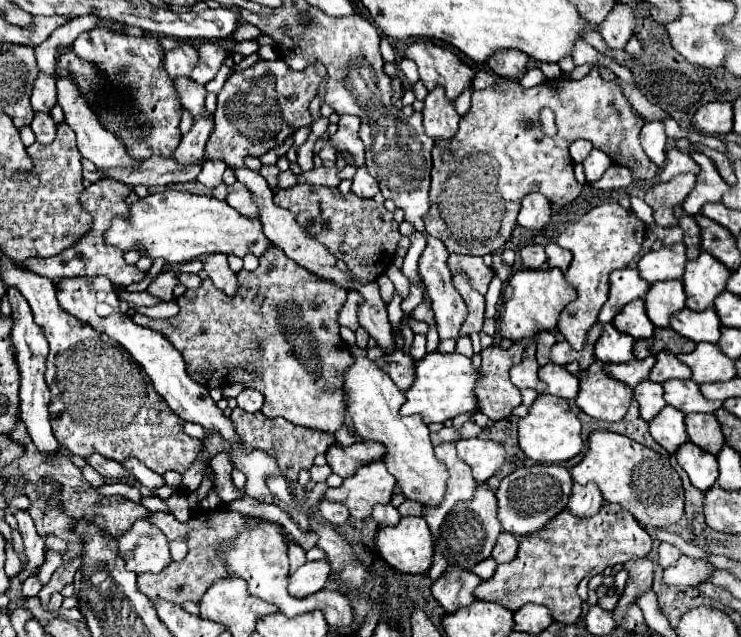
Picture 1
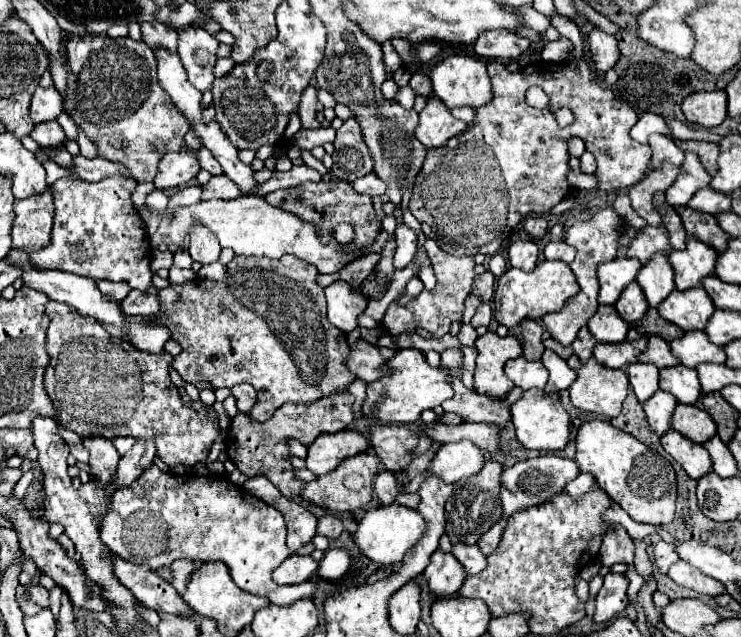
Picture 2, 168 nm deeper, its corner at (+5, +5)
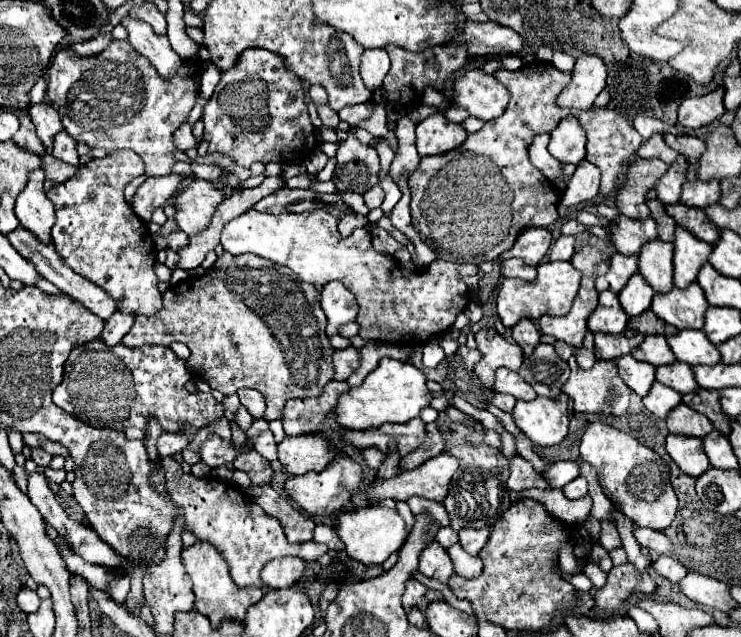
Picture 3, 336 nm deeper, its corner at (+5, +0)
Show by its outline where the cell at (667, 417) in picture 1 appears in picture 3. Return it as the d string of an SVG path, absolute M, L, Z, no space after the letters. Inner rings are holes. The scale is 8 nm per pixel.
M657 381L653 383L651 391L649 391L647 397L643 399L643 405L645 405L655 417L659 417L659 419L665 419L667 413L669 413L673 407L677 407L679 403L681 403L681 395L679 395L677 391L673 391L673 389L669 389L669 387L657 383Z

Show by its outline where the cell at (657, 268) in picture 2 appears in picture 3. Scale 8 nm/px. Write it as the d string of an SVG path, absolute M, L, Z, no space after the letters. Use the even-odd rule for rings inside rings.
M647 243L639 253L639 273L655 293L667 293L673 287L673 243Z

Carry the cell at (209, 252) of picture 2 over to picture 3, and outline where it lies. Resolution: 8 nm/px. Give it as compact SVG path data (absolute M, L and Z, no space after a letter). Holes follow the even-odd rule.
M203 179L191 181L175 199L175 207L177 207L175 221L179 229L185 231L187 237L205 231L205 227L209 227L211 217L223 199L225 199L225 191L213 187L209 181Z

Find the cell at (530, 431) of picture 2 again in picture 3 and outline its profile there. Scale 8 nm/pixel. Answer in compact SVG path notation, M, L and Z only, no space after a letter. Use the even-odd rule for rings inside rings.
M567 395L555 399L537 397L533 401L517 401L513 409L515 425L539 447L559 445L567 435Z

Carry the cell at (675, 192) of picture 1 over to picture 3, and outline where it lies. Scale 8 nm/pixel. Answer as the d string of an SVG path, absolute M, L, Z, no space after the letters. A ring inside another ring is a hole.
M637 159L627 173L627 181L625 185L619 189L617 193L617 209L631 219L649 219L649 207L645 205L645 195L657 185L657 179L661 179L661 175L665 175L665 169L669 169L667 163L663 163L661 159Z

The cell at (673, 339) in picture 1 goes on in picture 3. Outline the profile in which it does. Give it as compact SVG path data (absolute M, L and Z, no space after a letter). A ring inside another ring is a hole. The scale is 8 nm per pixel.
M651 309L643 311L637 317L631 317L627 323L629 333L641 333L641 335L665 335L669 331L669 325L661 321Z

